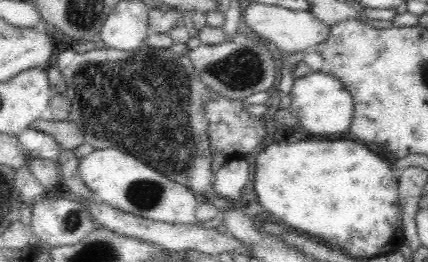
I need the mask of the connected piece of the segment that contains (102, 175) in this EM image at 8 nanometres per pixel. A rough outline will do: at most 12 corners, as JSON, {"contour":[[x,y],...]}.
{"contour":[[136,157],[79,162],[91,196],[156,222],[199,222],[200,199]]}

